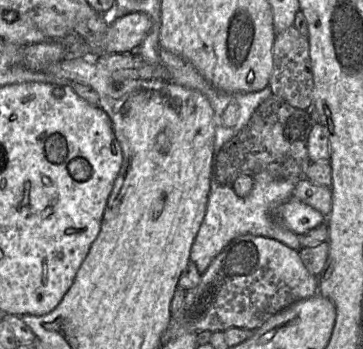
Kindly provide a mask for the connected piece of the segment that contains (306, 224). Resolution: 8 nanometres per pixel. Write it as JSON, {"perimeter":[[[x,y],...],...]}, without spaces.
{"perimeter":[[[295,197],[279,207],[278,216],[288,229],[299,236],[326,222],[324,215]]]}

